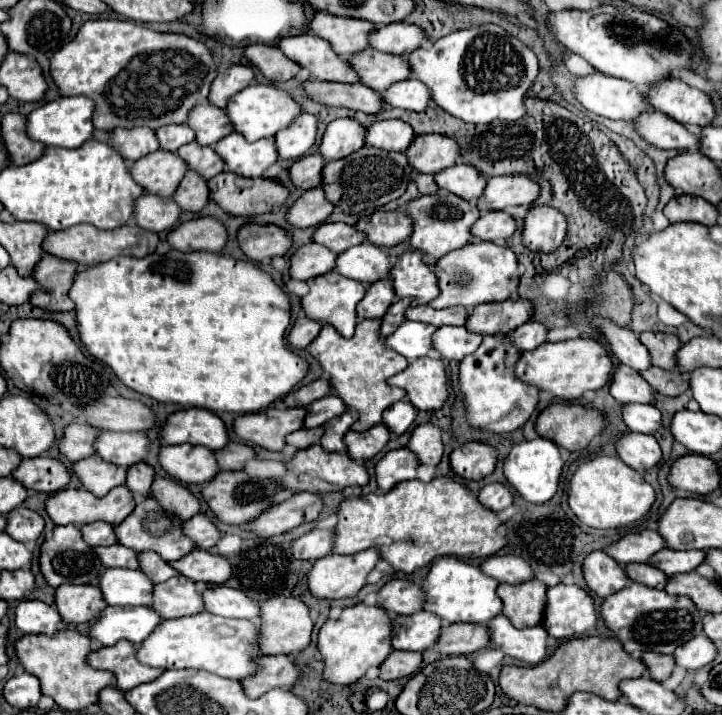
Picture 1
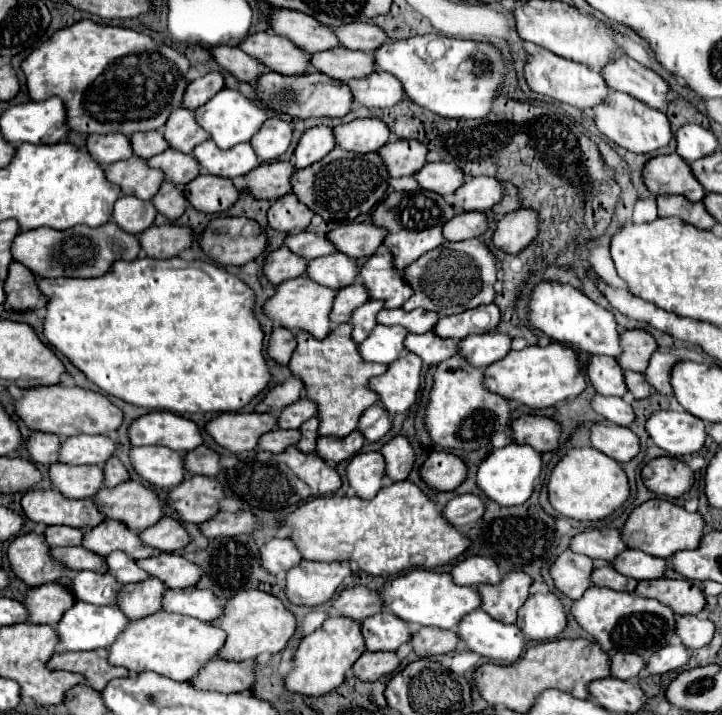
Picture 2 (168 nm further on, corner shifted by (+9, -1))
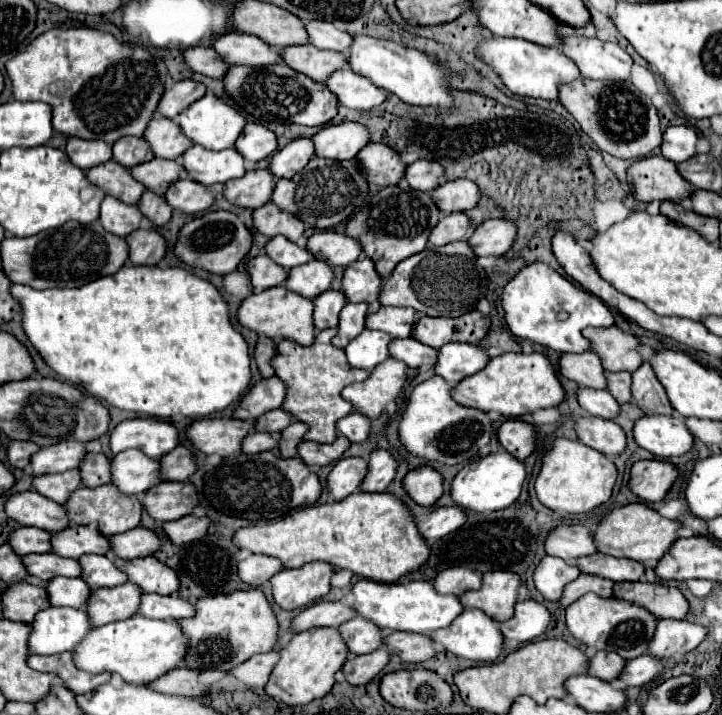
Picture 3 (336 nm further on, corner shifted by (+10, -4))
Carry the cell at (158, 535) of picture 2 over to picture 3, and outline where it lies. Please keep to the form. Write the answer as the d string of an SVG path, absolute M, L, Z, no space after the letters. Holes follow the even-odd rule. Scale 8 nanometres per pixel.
M137 527L131 531L125 531L121 535L109 537L113 545L113 555L121 559L137 559L137 557L147 557L153 555L155 551L161 549L161 535L147 529L147 527Z

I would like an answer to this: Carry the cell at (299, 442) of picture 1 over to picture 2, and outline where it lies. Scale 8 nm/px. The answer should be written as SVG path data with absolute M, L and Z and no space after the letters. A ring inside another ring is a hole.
M272 430L270 434L262 436L258 440L258 448L260 450L268 450L268 452L282 452L286 446L292 446L300 440L300 432L298 430Z

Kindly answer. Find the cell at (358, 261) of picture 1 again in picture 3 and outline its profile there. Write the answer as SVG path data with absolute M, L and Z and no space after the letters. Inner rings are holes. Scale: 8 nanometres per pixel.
M313 259L313 261L305 263L305 265L293 267L289 271L285 287L301 293L303 297L315 299L321 293L325 293L327 289L331 289L333 279L335 279L333 267L329 263L325 263L325 261Z

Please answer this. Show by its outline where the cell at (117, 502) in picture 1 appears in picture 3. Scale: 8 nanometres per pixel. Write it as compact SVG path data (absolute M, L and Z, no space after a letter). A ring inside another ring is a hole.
M25 491L25 493L11 495L5 503L5 511L19 525L39 527L39 529L47 529L51 533L65 531L71 525L65 505L59 505L59 503L43 497L37 491Z

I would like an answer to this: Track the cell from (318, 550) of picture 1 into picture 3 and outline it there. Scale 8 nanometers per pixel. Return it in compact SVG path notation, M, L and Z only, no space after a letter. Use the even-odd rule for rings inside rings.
M251 553L249 557L245 557L239 563L239 573L241 573L241 581L259 587L269 583L269 579L273 577L273 573L283 571L283 563L277 557L271 555L257 555Z

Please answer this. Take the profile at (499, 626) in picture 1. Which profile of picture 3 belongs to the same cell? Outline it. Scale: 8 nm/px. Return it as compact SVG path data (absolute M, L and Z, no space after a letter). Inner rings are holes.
M465 609L449 627L431 633L431 639L457 657L483 663L495 663L505 643L497 623L481 609Z

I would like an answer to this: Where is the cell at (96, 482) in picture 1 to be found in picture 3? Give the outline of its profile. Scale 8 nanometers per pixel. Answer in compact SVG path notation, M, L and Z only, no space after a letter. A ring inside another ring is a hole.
M71 469L71 471L65 471L65 473L53 473L53 475L37 475L33 479L35 491L39 491L41 495L45 495L45 497L61 503L61 505L81 485L83 485L83 481L81 481L79 469Z

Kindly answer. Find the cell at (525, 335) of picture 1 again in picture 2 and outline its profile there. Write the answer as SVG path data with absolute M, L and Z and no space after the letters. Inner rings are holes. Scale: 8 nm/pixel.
M498 332L466 336L458 342L458 352L472 366L490 366L510 352L510 336Z

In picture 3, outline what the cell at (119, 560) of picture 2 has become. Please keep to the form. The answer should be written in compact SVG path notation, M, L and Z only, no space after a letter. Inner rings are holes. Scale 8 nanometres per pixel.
M89 555L81 557L81 567L85 569L85 577L81 577L85 583L91 585L91 589L99 587L117 587L127 583L127 575L115 567L115 563L105 555Z

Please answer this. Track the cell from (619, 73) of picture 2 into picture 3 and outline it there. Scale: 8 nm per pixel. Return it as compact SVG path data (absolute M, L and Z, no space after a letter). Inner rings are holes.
M573 35L563 37L563 53L575 61L581 75L587 79L607 79L607 81L629 81L633 59L615 43L603 43L599 39L579 39Z

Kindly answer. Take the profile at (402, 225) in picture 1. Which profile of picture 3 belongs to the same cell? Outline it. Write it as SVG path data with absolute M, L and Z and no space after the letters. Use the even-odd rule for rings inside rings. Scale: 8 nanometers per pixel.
M317 231L309 237L307 247L317 259L327 261L333 267L347 267L363 255L363 247L357 239L337 231Z

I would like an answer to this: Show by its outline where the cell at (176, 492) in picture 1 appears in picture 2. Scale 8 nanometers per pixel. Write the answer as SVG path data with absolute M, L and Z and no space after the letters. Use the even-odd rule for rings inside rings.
M126 480L114 488L102 488L92 496L100 514L122 522L130 530L144 530L162 518L162 502L138 480Z

